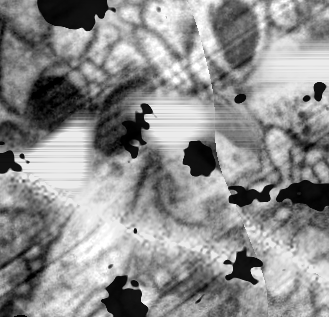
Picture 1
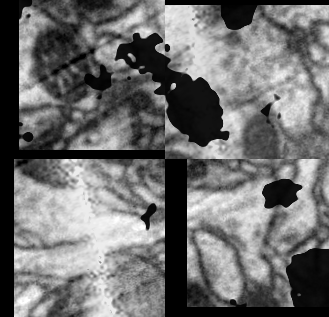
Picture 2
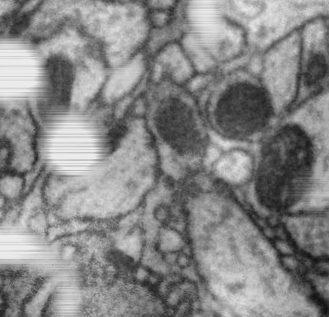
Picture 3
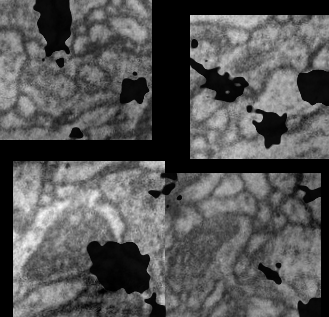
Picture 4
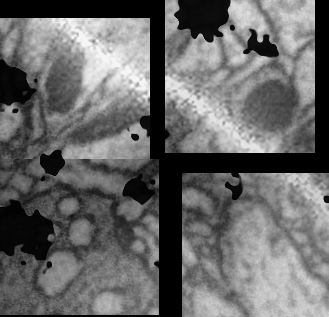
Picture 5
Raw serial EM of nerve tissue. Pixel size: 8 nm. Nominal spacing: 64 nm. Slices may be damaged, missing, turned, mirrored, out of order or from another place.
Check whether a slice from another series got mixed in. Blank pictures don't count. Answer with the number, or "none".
4

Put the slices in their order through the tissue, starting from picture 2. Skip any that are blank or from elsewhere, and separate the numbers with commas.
2, 5, 3, 1

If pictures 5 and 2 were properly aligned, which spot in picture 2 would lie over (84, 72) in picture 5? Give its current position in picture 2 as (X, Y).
(238, 122)

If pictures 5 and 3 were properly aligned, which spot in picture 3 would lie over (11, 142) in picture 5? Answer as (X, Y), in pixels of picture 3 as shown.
(10, 177)

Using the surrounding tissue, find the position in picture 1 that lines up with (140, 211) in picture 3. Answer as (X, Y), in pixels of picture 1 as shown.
(157, 210)

